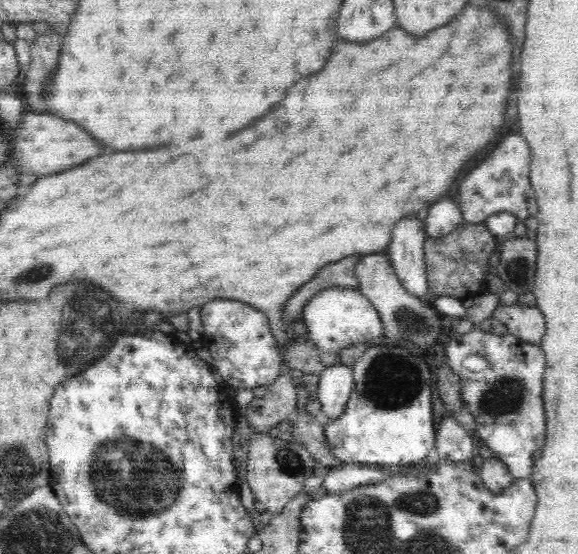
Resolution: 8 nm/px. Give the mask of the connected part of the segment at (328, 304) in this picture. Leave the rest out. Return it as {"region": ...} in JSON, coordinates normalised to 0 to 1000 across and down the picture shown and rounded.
{"region":[[[567,520],[547,531],[521,561],[521,579],[529,587],[533,612],[554,634],[585,637],[616,619],[645,619],[645,612],[661,610],[664,588],[651,556],[644,554],[640,542],[619,520]]]}

